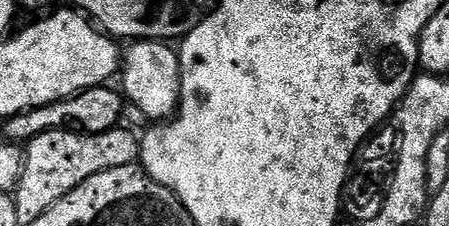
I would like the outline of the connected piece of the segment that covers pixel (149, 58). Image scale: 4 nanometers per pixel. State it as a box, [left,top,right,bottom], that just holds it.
[120,39,180,123]

